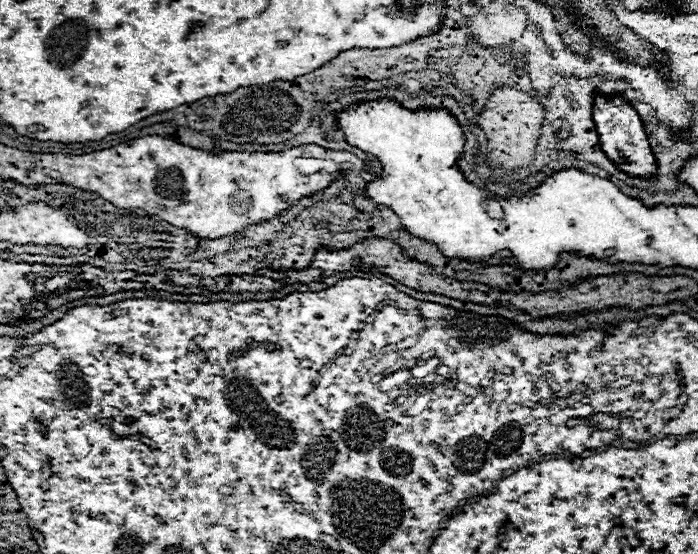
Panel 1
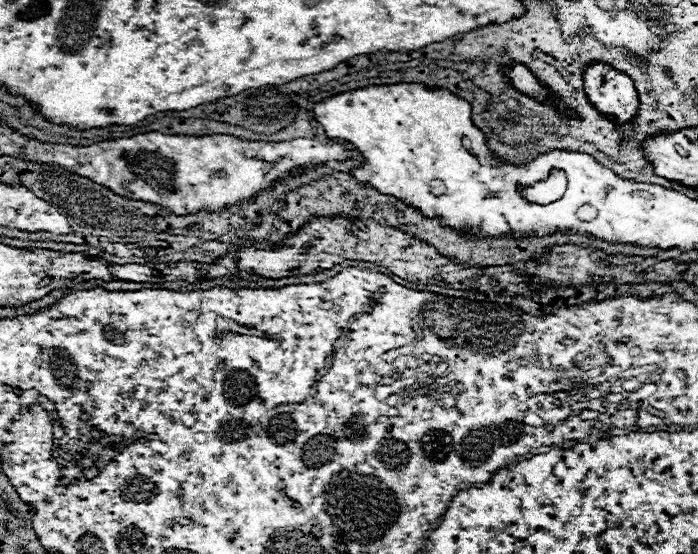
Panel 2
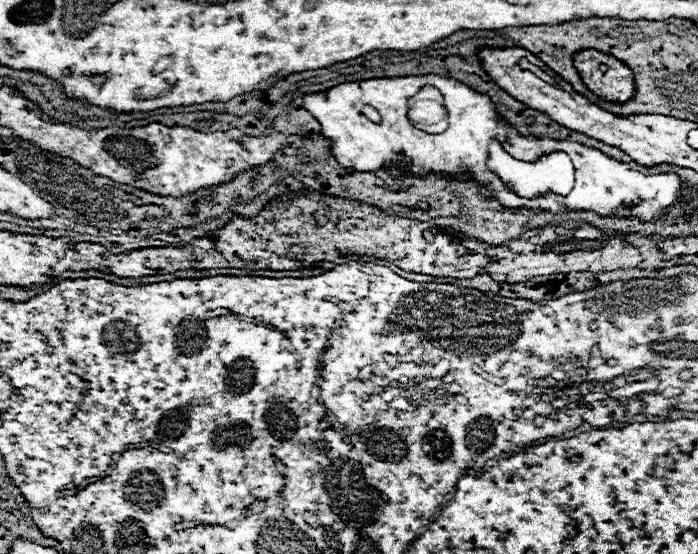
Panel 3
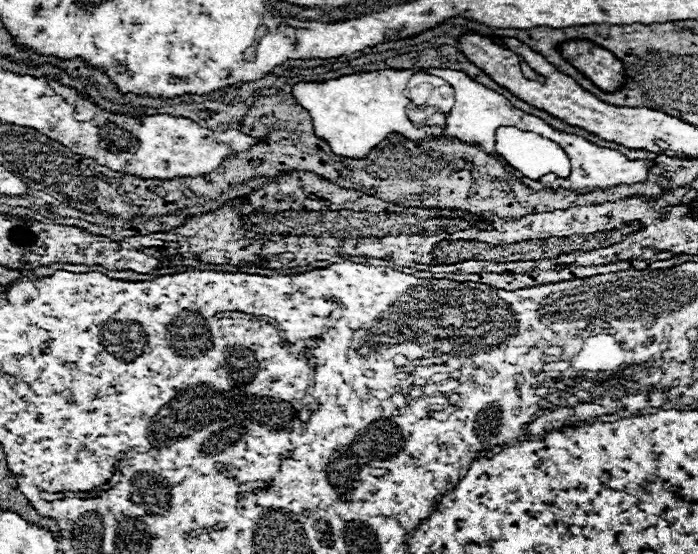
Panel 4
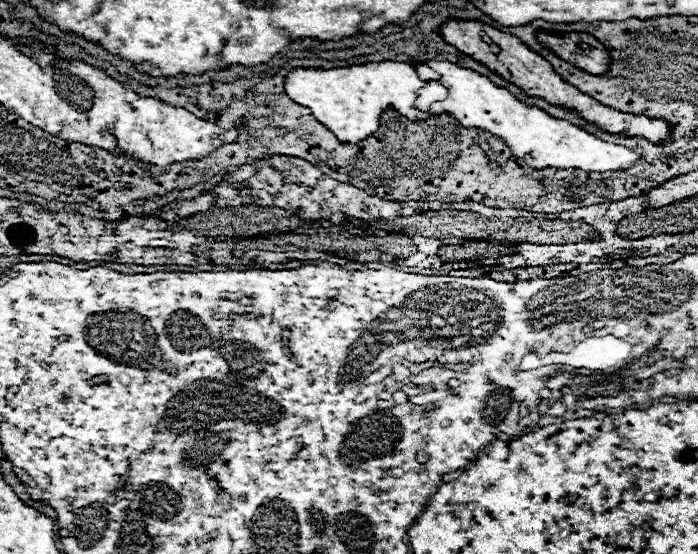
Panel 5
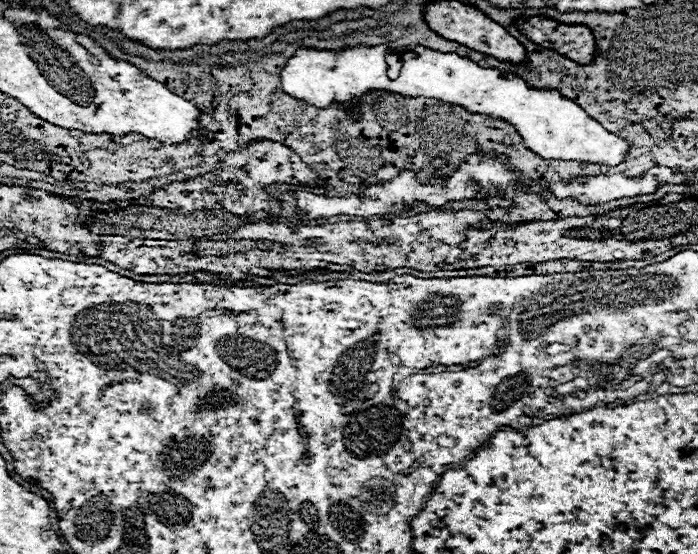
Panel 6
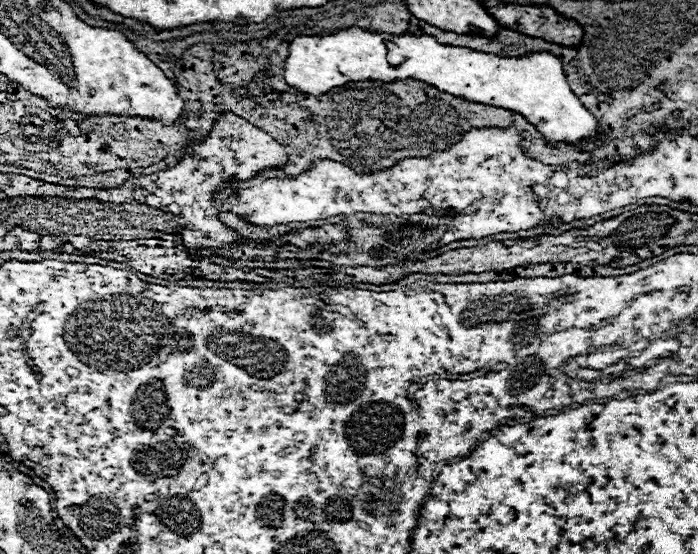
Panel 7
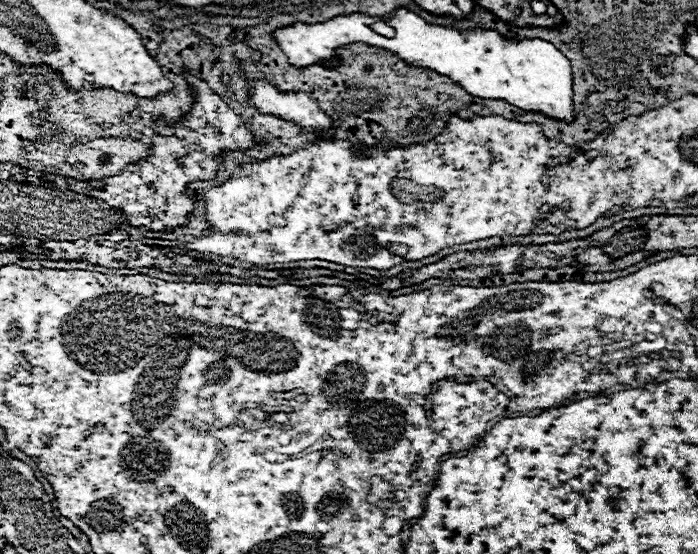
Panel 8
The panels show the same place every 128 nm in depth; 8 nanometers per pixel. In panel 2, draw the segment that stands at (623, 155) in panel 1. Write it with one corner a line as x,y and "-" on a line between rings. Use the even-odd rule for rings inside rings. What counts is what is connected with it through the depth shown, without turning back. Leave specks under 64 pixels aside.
594,62
584,72
584,92
600,112
614,116
618,124
638,112
638,94
630,76
604,62

